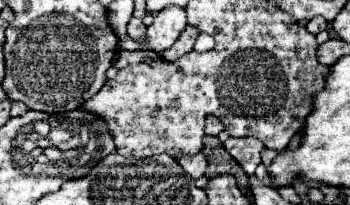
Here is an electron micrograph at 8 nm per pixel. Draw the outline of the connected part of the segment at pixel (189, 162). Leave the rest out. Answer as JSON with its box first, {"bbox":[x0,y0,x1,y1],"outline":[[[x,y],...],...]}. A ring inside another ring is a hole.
{"bbox":[177,153,209,177],"outline":[[[197,153],[197,155],[193,155],[193,157],[177,157],[177,161],[179,161],[179,165],[191,175],[191,177],[201,177],[201,175],[205,175],[205,171],[207,171],[207,167],[209,167],[209,163],[207,163],[207,159],[201,155],[201,153]]]}

